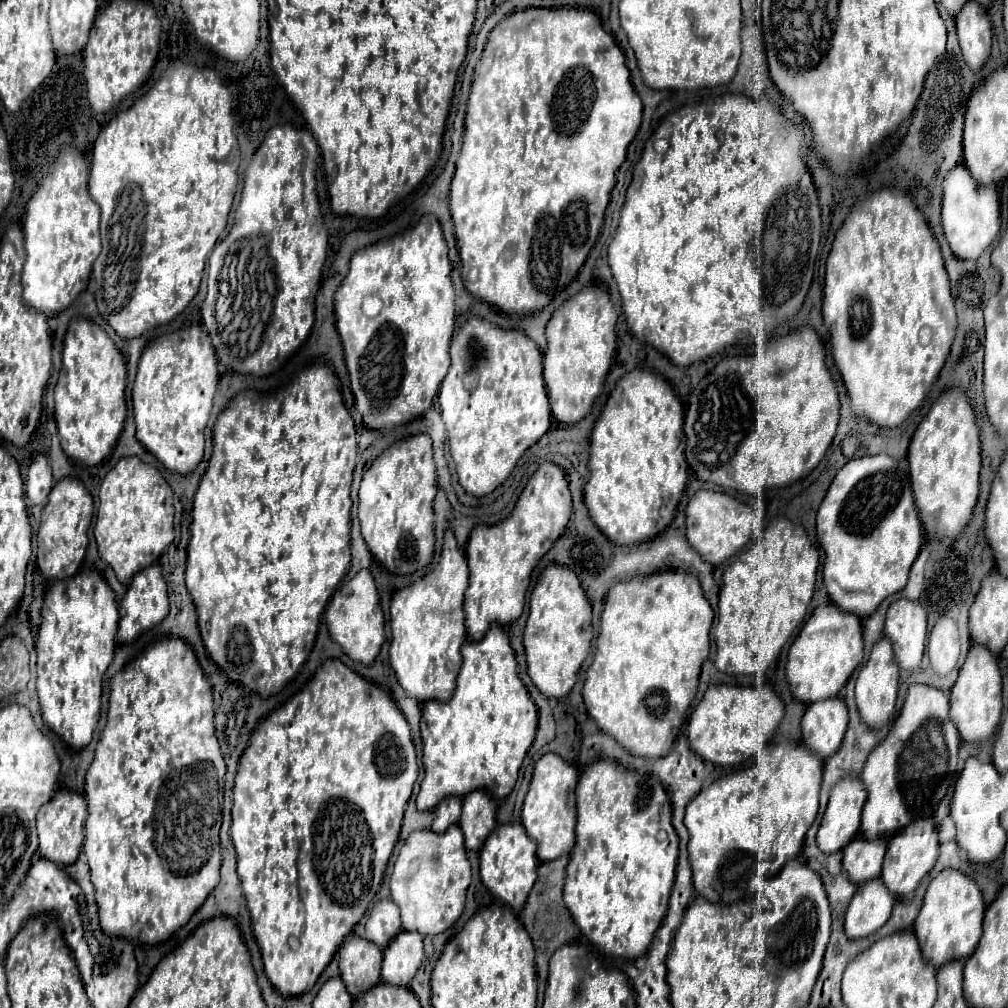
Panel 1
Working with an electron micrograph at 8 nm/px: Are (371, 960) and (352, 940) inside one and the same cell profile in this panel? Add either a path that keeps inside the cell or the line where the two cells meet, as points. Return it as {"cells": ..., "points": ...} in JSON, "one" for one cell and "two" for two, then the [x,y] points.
{"cells":"one","points":[[368,952]]}

